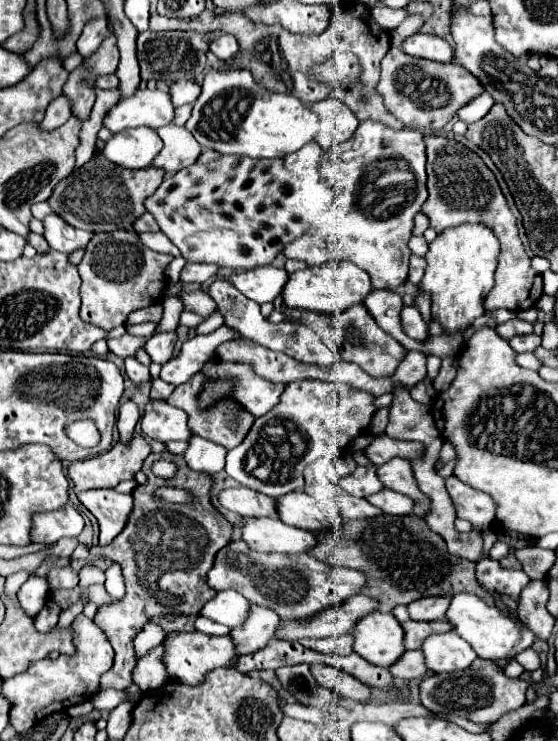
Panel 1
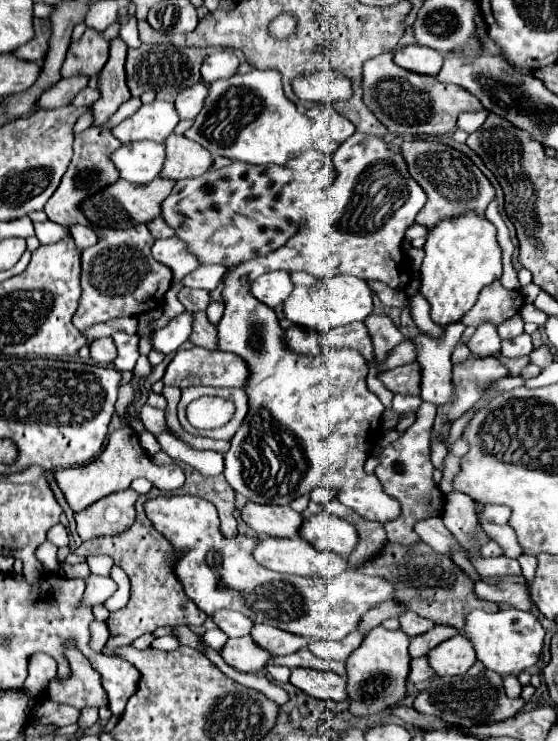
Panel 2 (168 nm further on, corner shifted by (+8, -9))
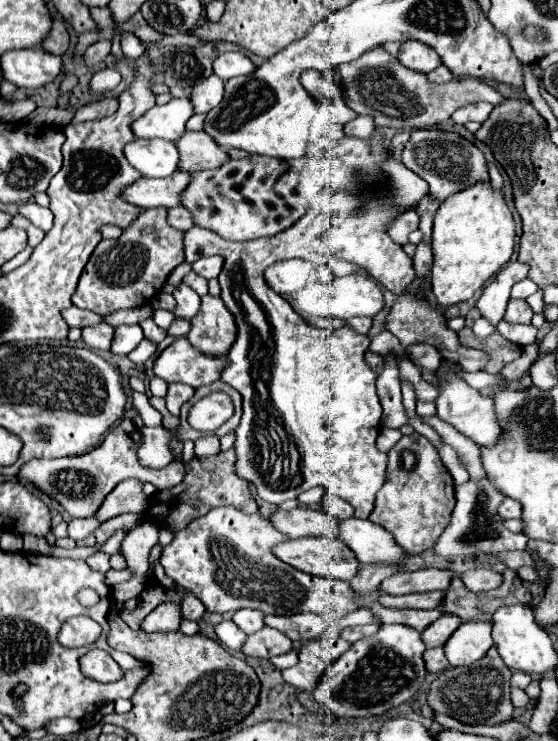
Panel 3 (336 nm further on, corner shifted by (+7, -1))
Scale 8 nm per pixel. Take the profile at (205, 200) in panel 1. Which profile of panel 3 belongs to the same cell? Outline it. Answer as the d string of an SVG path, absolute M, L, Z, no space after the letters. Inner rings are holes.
M252 155L246 159L232 159L220 169L194 173L182 203L192 209L198 227L212 229L232 241L248 241L276 235L292 227L306 213L306 201L298 185L298 173L286 161Z

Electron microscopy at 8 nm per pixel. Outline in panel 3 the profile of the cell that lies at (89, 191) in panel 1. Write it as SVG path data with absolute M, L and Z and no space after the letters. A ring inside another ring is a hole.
M176 171L166 179L140 179L130 189L124 189L124 199L134 205L144 205L144 209L152 207L176 207L180 205L182 191L190 185L192 175L186 171Z

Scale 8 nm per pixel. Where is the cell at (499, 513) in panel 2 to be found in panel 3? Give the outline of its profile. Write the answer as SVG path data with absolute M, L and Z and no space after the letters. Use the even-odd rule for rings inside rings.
M510 497L504 499L504 503L500 505L500 515L504 519L520 519L522 517L522 505Z

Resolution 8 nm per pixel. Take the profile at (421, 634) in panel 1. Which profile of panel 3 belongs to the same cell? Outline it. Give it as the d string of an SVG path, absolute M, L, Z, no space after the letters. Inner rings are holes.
M446 613L442 615L438 621L434 621L424 633L422 633L422 639L426 643L426 647L444 647L446 641L450 639L450 635L460 627L460 617L452 615L452 613Z

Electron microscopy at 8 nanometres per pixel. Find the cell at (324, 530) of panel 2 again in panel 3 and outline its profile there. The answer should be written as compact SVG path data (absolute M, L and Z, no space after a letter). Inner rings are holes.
M368 519L340 521L340 539L356 553L362 563L400 565L408 557L404 549L394 541L392 533Z

